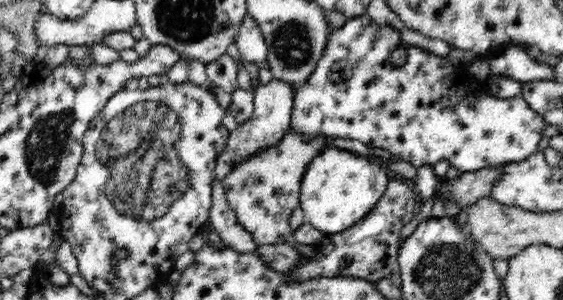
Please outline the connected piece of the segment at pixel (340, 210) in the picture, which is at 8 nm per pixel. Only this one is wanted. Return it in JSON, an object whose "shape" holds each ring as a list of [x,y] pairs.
{"shape":[[[336,147],[325,148],[309,163],[301,179],[300,206],[304,211],[304,221],[312,224],[324,235],[335,235],[355,226],[374,209],[386,193],[390,179],[383,162],[368,155],[356,154]]]}

